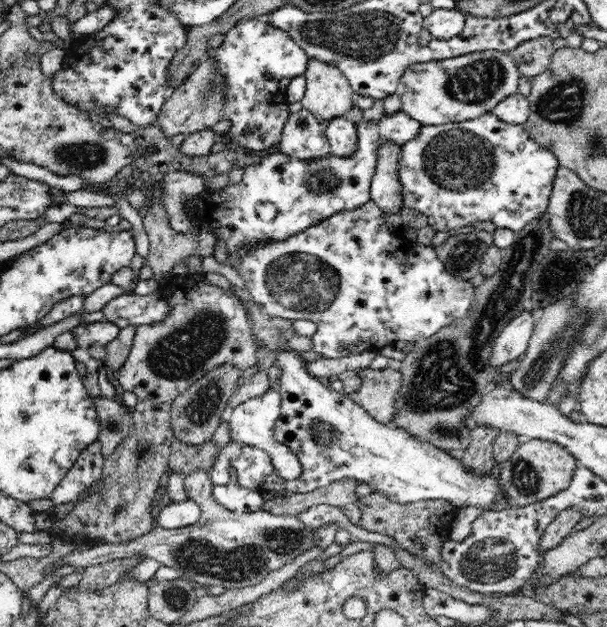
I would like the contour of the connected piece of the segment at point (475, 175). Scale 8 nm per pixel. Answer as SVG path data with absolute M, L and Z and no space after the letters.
M490 113L480 115L476 119L464 120L463 122L443 123L435 126L421 126L418 135L401 145L401 154L399 155L399 163L397 169L397 177L401 183L402 189L402 207L404 209L416 209L420 213L426 215L430 227L435 232L450 231L450 229L458 229L464 225L473 223L482 223L482 221L492 221L497 228L508 228L512 231L520 231L527 223L542 219L541 215L547 211L549 197L552 191L553 181L559 166L556 156L548 148L536 143L526 128L520 124L510 124L500 120L498 116Z

